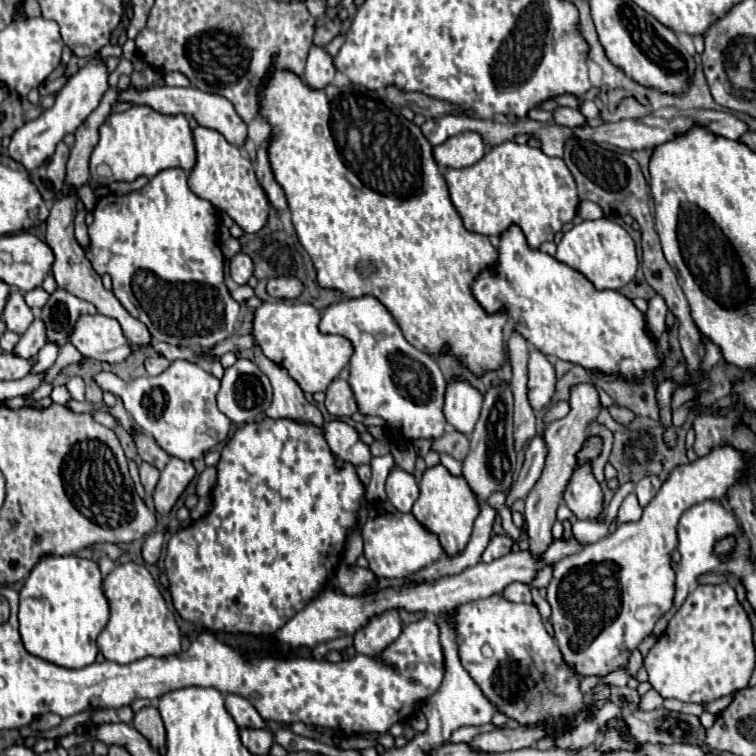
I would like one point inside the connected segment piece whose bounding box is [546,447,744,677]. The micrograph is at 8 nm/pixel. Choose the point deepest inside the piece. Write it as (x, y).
(604, 601)

